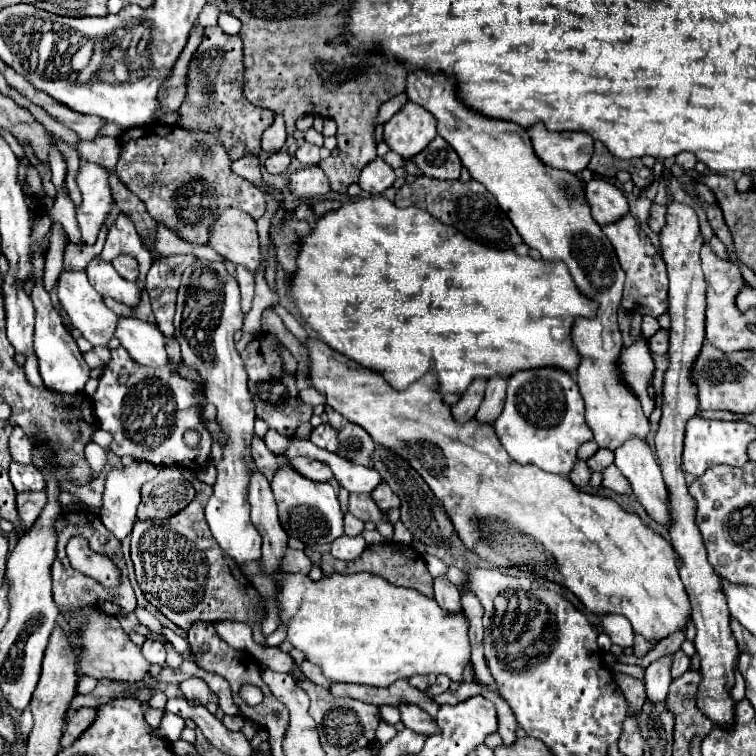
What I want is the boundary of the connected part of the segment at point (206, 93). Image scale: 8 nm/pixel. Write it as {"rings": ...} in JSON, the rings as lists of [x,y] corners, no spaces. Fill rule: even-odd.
{"rings":[[[206,28],[206,36],[190,62],[188,74],[188,94],[180,106],[180,124],[190,130],[214,132],[228,150],[232,160],[244,154],[258,154],[262,132],[272,124],[274,112],[258,108],[244,98],[244,60],[242,60],[242,40],[238,36],[228,36],[222,28]]]}

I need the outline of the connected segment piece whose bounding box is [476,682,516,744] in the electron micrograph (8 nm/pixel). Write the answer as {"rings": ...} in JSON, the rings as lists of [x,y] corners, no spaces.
{"rings":[[[476,682],[476,684],[480,686],[480,694],[496,706],[496,714],[498,714],[498,734],[502,736],[504,744],[512,744],[516,740],[516,734],[514,734],[516,720],[514,720],[514,714],[510,710],[510,706],[500,698],[500,694],[492,692],[488,686],[484,686],[480,682]]]}

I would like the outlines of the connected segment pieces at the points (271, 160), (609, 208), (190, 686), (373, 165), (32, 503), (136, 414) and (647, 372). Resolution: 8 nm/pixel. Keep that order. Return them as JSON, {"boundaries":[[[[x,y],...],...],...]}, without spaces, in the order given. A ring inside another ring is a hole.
{"boundaries":[[[[278,152],[272,154],[264,163],[264,166],[267,170],[267,167],[272,167],[270,172],[273,175],[282,174],[286,167],[291,163],[291,158],[286,152]]],[[[590,180],[584,184],[584,196],[592,210],[592,218],[604,226],[628,214],[626,196],[606,180]]],[[[192,676],[184,682],[180,682],[180,690],[182,694],[188,698],[188,700],[194,700],[194,702],[200,702],[200,704],[210,704],[210,702],[218,702],[218,696],[210,690],[210,686],[198,678],[198,676]]],[[[376,158],[372,162],[368,162],[362,172],[360,172],[360,180],[358,180],[358,186],[370,194],[380,194],[384,192],[386,188],[392,186],[392,182],[396,180],[394,176],[394,170],[382,160],[382,158]]],[[[44,490],[34,492],[34,494],[18,494],[16,496],[16,508],[18,508],[22,528],[14,530],[14,532],[22,534],[28,526],[32,526],[32,522],[36,520],[36,514],[40,514],[40,510],[44,508]]],[[[118,346],[112,350],[112,360],[106,364],[96,394],[92,396],[94,402],[94,416],[98,416],[98,424],[102,430],[112,434],[110,450],[116,456],[134,456],[136,460],[144,460],[162,468],[180,466],[192,468],[192,472],[204,470],[210,460],[210,444],[212,438],[208,428],[200,420],[200,408],[204,402],[204,384],[196,378],[196,374],[182,366],[174,370],[172,364],[168,366],[142,366],[130,358],[130,354]],[[122,370],[128,370],[128,382],[118,384],[118,376]],[[158,382],[156,390],[152,384]],[[188,428],[196,428],[202,434],[198,448],[186,448],[182,442],[182,434]]],[[[632,318],[632,336],[634,336],[634,344],[630,348],[624,348],[622,354],[622,374],[626,374],[628,386],[638,394],[644,414],[650,416],[650,412],[654,410],[654,400],[648,396],[648,384],[654,372],[654,362],[648,350],[648,344],[640,338],[640,320]]]]}

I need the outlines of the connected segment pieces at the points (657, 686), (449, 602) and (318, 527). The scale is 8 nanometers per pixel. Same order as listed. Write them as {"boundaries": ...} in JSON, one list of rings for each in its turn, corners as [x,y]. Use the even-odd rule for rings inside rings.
{"boundaries":[[[[664,654],[662,658],[654,660],[646,668],[646,696],[648,696],[648,700],[652,700],[652,702],[666,700],[668,686],[672,682],[672,676],[670,676],[672,658],[674,658],[674,654]]],[[[434,580],[434,598],[442,610],[452,612],[452,614],[462,612],[460,590],[448,580]]],[[[280,464],[272,480],[272,492],[278,504],[282,528],[286,530],[288,536],[302,540],[308,548],[328,546],[344,534],[344,514],[340,510],[340,500],[336,496],[336,490],[330,482],[312,482],[308,478],[304,480],[304,476]]]]}

